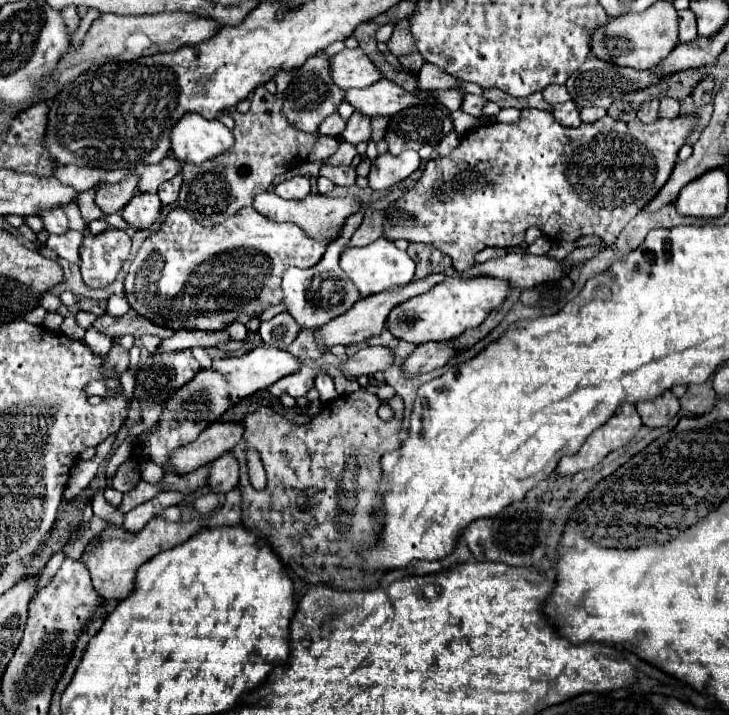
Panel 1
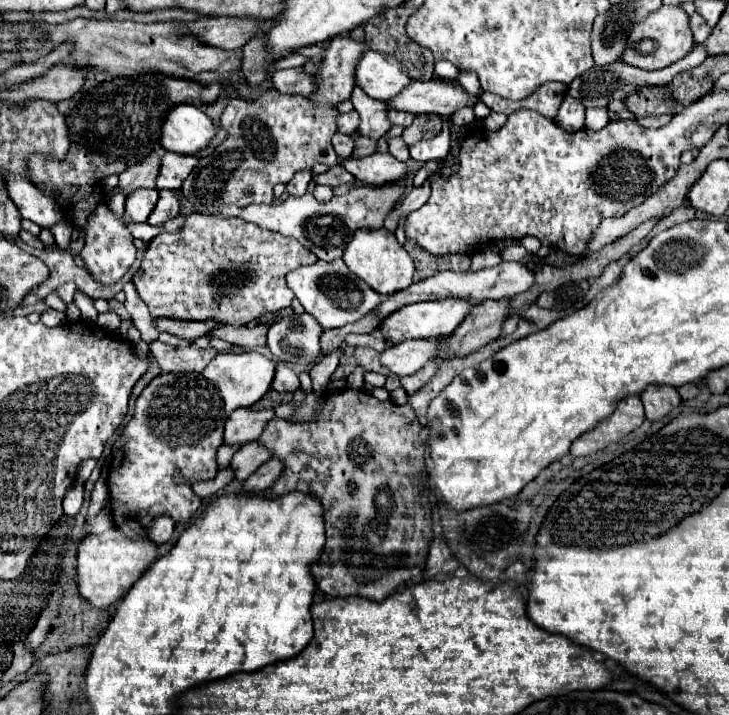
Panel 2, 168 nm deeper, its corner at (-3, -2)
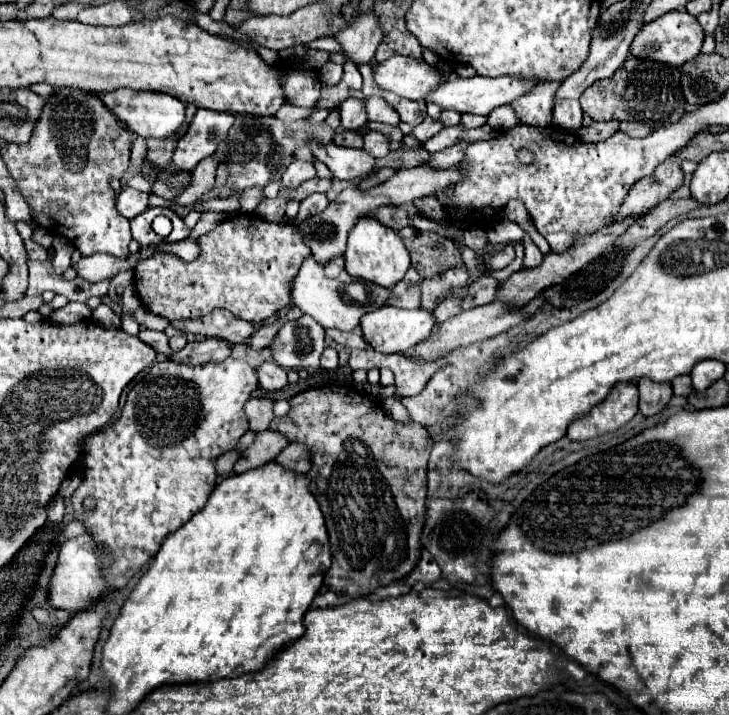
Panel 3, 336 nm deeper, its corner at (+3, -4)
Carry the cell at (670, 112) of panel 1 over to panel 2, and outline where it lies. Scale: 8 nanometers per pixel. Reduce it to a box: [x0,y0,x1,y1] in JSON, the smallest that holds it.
[636,113,672,127]

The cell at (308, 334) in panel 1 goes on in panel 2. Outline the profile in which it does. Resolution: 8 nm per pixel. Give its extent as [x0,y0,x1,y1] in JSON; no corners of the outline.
[320,325,350,355]

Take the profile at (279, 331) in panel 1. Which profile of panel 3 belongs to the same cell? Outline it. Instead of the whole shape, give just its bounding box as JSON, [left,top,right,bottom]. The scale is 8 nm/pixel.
[270,315,324,369]

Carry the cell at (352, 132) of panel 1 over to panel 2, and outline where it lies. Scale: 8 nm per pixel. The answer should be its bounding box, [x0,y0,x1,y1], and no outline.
[350,87,390,141]

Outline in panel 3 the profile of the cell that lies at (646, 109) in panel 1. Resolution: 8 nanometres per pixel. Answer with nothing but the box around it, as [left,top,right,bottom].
[580,55,686,131]

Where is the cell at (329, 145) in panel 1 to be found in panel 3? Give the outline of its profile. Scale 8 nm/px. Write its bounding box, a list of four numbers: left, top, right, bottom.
[334,129,364,149]

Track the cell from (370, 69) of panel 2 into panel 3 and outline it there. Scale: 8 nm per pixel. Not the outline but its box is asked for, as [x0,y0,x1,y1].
[374,55,442,101]

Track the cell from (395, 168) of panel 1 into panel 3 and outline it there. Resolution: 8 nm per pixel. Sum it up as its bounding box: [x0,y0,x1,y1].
[310,141,376,179]

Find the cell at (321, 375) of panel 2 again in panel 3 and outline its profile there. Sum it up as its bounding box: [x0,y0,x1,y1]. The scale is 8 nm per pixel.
[320,347,338,369]

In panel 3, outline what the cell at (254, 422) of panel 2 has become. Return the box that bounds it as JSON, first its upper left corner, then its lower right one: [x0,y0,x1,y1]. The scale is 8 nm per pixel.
[246,397,274,431]

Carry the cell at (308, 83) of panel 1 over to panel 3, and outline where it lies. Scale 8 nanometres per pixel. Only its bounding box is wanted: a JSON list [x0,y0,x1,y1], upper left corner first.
[336,9,384,63]

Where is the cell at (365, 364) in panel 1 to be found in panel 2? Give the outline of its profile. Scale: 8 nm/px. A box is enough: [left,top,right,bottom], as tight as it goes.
[380,339,442,377]

